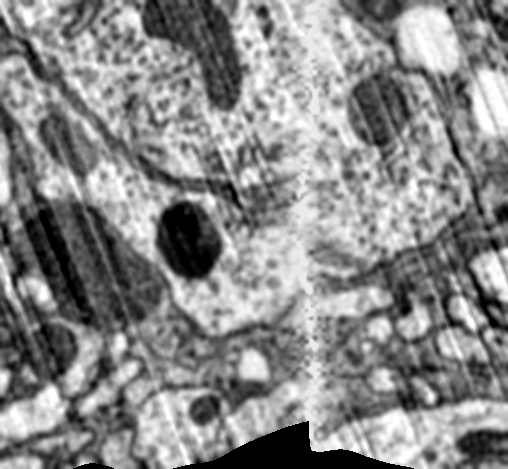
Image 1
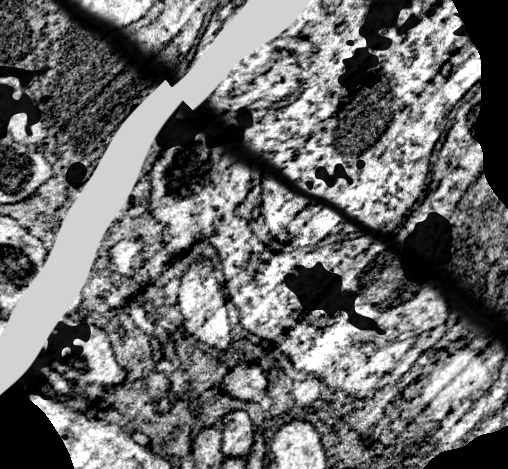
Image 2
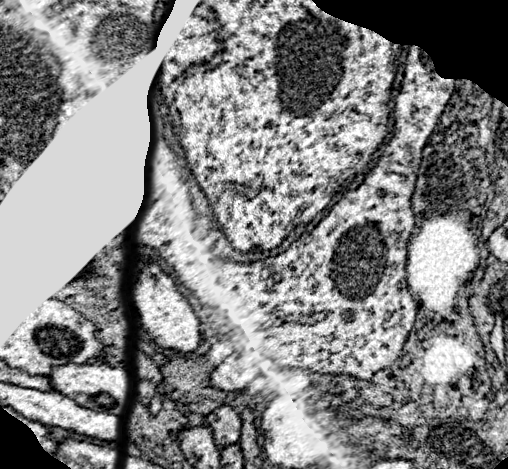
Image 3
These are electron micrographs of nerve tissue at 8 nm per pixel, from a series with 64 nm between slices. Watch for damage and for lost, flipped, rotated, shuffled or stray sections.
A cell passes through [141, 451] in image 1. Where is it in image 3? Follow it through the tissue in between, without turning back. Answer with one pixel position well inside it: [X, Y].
[35, 333]

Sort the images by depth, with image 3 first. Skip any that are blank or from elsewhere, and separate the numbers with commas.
3, 2, 1

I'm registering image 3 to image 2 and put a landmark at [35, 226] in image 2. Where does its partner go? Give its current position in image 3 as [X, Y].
[69, 299]

